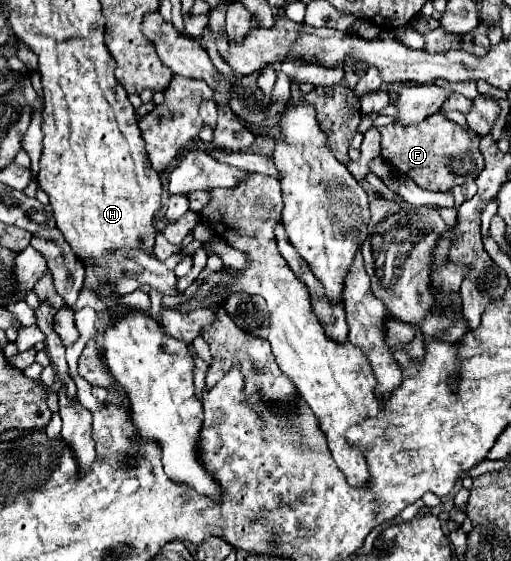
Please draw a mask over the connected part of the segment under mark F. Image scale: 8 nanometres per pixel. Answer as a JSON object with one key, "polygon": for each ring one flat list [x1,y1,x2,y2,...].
{"polygon":[[440,113,430,115,418,125,386,125,378,127,382,135,382,157,398,173,414,179,430,191,452,191,462,181,476,179,484,167,484,157,478,149,480,135,464,129,454,121,442,119]]}

